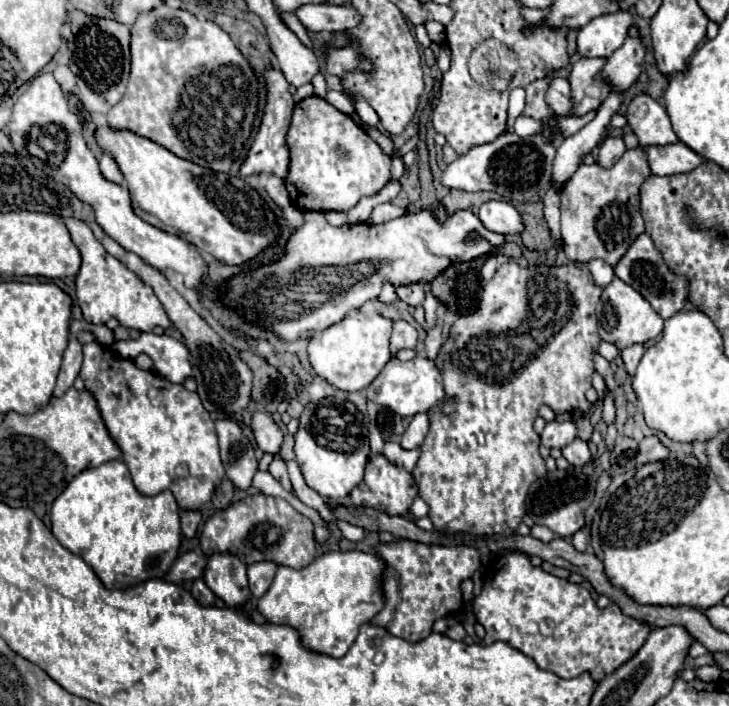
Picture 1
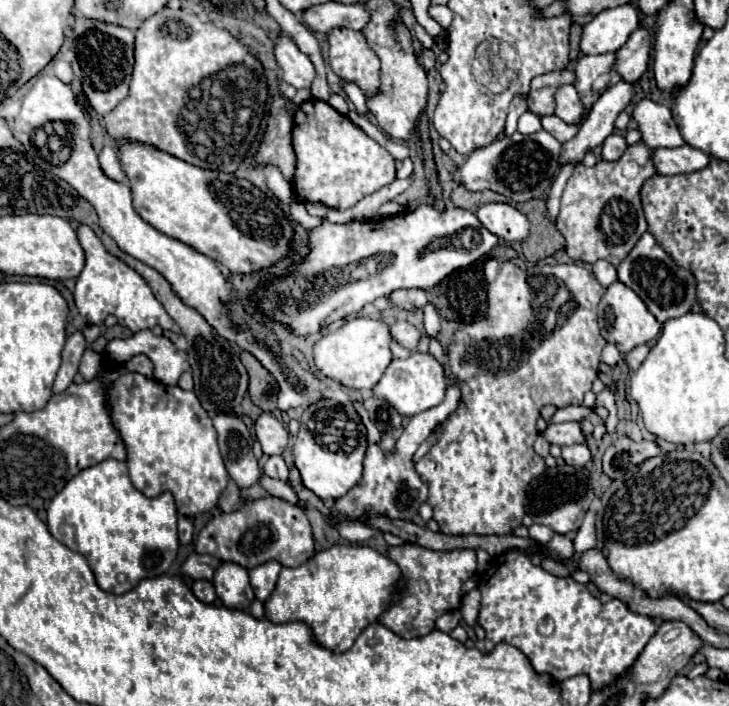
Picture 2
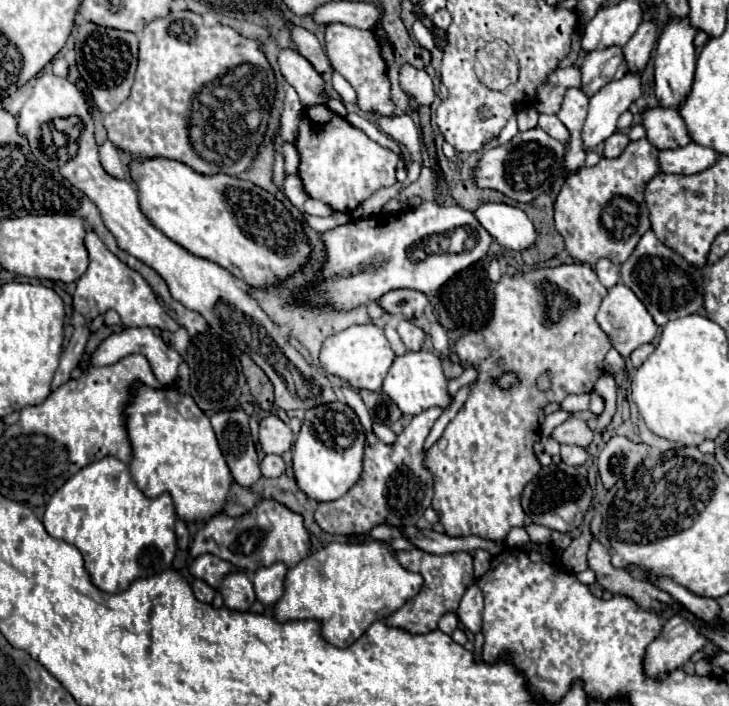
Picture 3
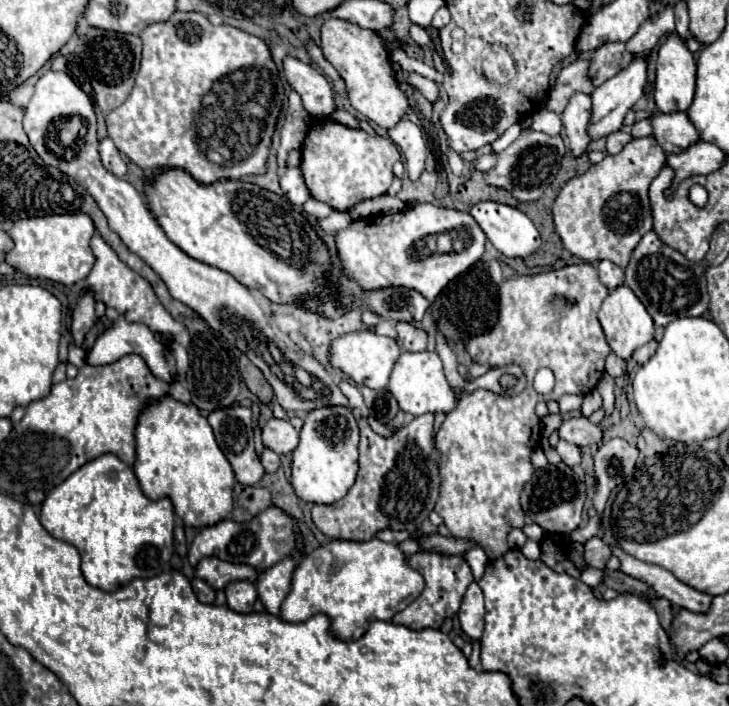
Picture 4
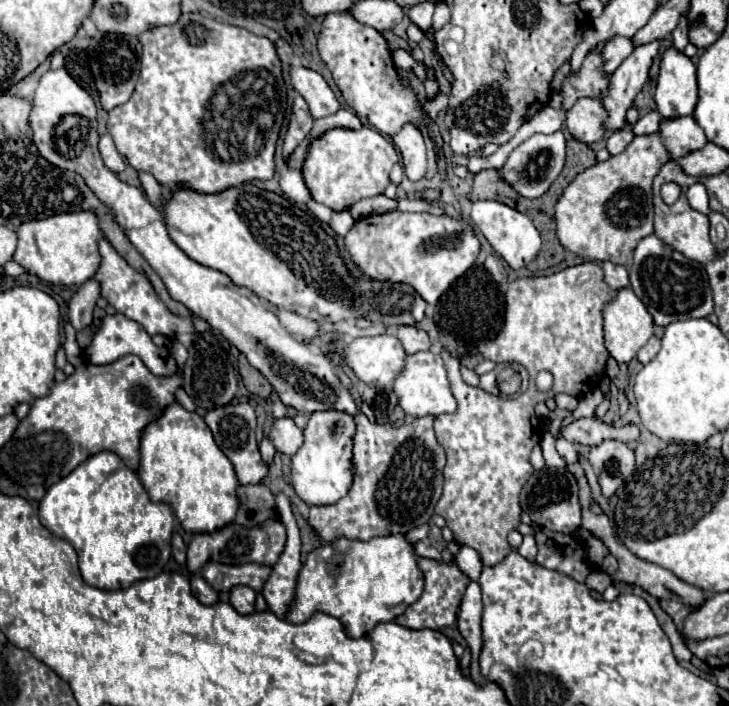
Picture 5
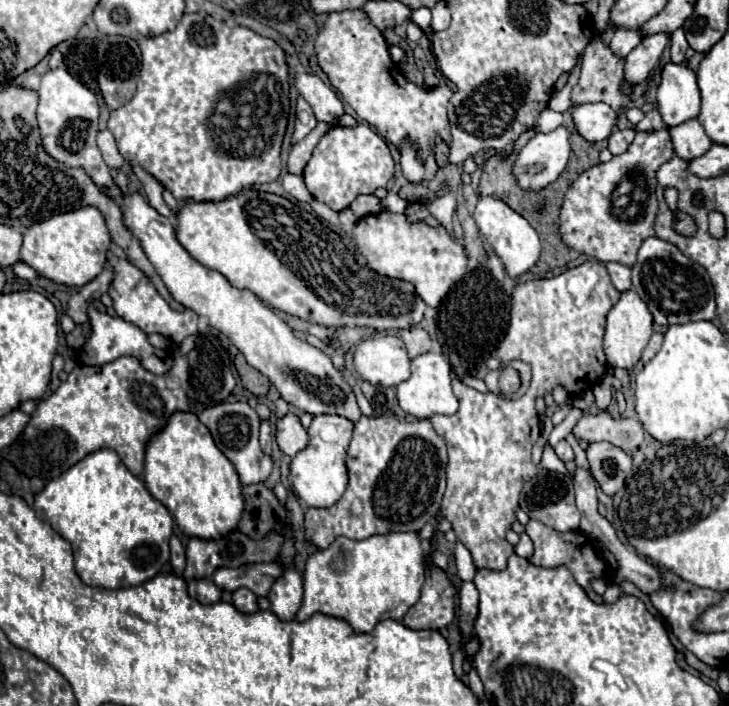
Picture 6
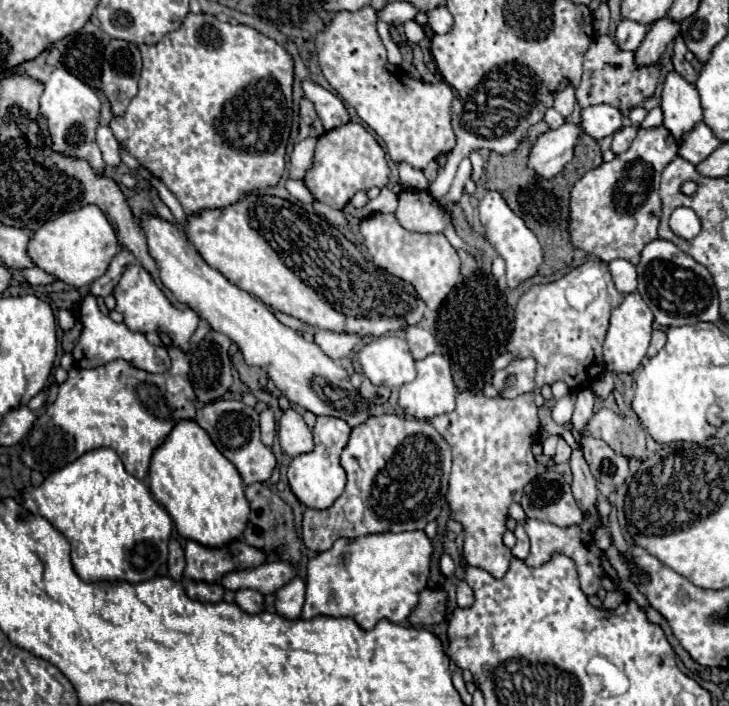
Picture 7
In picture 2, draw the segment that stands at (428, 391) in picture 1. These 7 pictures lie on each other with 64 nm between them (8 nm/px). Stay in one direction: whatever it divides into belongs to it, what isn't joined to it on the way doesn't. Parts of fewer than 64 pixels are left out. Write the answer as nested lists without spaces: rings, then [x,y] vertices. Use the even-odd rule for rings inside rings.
[[[414,352],[406,360],[394,358],[386,368],[384,376],[380,378],[380,382],[376,384],[376,388],[372,388],[372,396],[384,398],[402,416],[416,416],[428,408],[438,406],[444,400],[444,394],[446,394],[446,378],[440,362],[434,360],[430,354],[420,352]]]

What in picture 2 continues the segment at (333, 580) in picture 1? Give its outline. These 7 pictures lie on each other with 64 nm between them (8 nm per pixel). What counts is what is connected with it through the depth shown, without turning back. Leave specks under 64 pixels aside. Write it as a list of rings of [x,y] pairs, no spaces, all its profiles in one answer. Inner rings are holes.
[[[332,546],[328,550],[318,552],[314,558],[310,558],[306,564],[298,568],[282,568],[278,576],[278,584],[274,592],[264,602],[266,618],[270,622],[304,622],[310,626],[312,636],[316,644],[342,654],[348,648],[352,648],[358,634],[372,622],[378,620],[378,616],[398,602],[402,598],[402,574],[400,568],[386,556],[380,554],[374,548],[368,546]]]

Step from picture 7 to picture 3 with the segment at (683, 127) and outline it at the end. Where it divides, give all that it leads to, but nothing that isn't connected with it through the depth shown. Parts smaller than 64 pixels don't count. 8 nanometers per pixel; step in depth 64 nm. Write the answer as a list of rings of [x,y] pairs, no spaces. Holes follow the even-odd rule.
[[[670,16],[666,26],[662,28],[662,34],[656,44],[656,58],[654,58],[654,70],[656,70],[656,96],[660,100],[660,106],[664,108],[680,108],[680,104],[690,94],[692,82],[694,82],[694,68],[696,68],[696,48],[694,38],[698,34],[698,28],[690,24],[690,18],[678,18]]]

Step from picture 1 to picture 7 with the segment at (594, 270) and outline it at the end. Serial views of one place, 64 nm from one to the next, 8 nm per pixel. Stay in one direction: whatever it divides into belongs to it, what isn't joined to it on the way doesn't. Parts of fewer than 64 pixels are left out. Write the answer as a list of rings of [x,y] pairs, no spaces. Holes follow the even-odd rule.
[[[614,260],[608,264],[612,272],[612,280],[616,284],[616,290],[622,294],[636,292],[636,266],[626,262],[626,260]]]

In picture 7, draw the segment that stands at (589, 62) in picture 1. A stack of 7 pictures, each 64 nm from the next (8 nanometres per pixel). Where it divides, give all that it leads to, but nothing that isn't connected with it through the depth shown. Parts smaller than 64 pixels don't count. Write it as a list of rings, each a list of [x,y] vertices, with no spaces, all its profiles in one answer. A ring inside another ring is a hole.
[[[622,20],[616,28],[616,42],[620,44],[620,48],[624,50],[636,50],[640,46],[640,42],[644,40],[648,32],[648,26],[632,22],[632,20]]]

